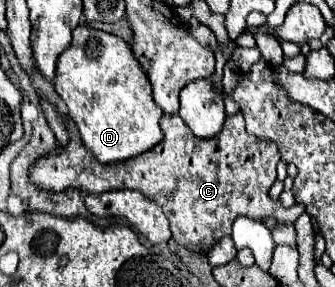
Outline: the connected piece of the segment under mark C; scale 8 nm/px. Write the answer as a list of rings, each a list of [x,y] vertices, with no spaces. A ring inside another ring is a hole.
[[[178,114],[166,116],[166,136],[154,150],[108,166],[98,164],[94,154],[84,148],[70,118],[66,118],[66,124],[70,144],[32,166],[30,178],[34,184],[50,192],[62,192],[66,188],[78,188],[88,194],[138,190],[164,210],[170,220],[174,240],[188,250],[208,252],[218,240],[230,236],[232,222],[238,216],[254,220],[276,218],[280,222],[294,224],[294,220],[306,212],[304,206],[284,208],[280,200],[272,200],[268,196],[276,182],[276,164],[280,160],[278,146],[270,140],[250,136],[240,114],[228,116],[222,132],[208,140],[196,138]]]

